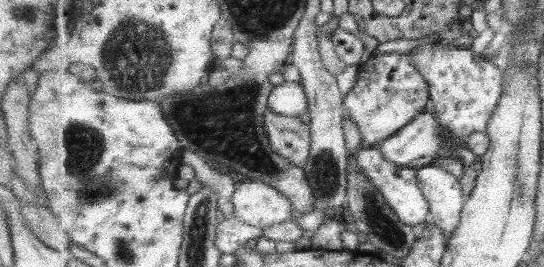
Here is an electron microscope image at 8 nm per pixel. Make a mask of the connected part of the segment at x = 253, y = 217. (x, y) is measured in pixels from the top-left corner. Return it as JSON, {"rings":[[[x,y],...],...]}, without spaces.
{"rings":[[[262,181],[238,182],[234,194],[237,215],[254,227],[269,228],[298,217],[294,202],[275,186]]]}

